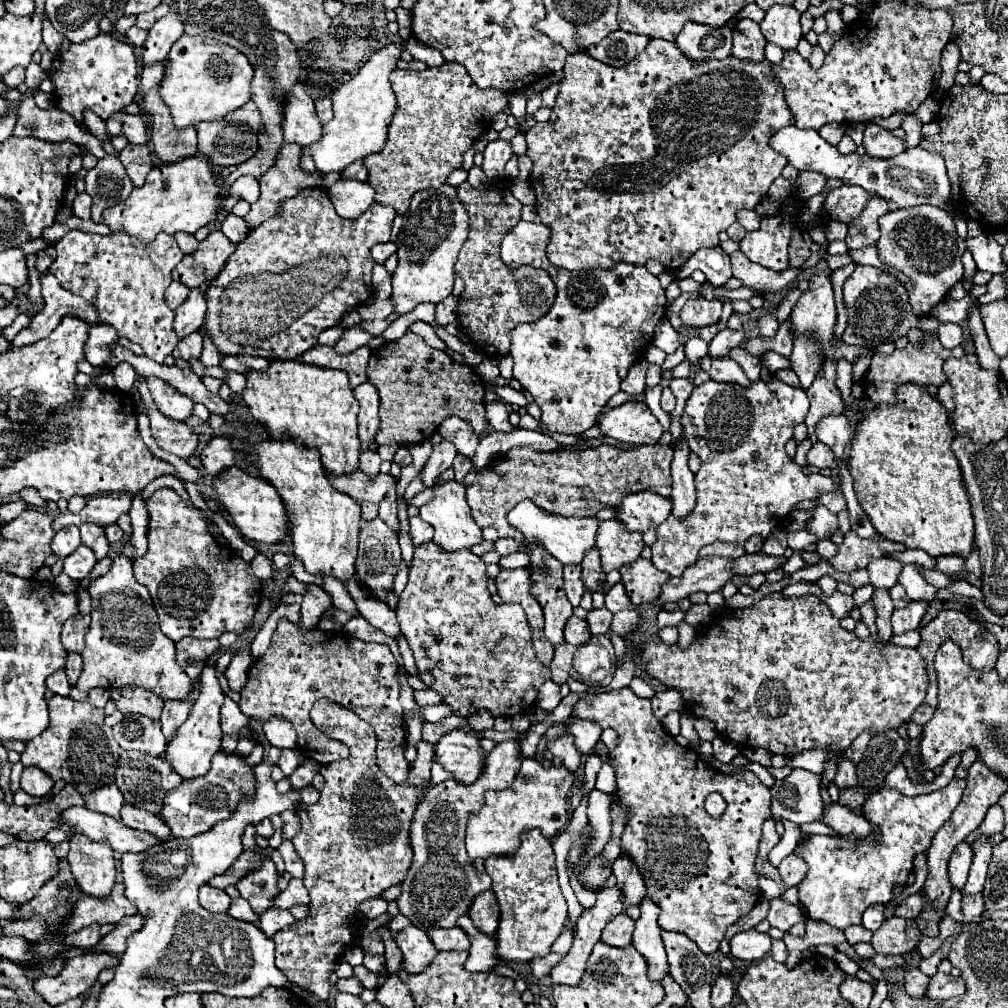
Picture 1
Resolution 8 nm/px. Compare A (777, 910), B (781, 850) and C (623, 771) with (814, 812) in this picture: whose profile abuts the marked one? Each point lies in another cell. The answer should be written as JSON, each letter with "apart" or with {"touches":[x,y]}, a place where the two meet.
{"A":"apart","B":{"touches":[791,820]},"C":{"touches":[771,802]}}

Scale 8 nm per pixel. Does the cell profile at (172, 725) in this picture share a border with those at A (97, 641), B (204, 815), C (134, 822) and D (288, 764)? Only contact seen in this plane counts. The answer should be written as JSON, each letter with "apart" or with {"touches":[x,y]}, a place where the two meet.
{"A":{"touches":[178,699]},"B":"apart","C":"apart","D":"apart"}

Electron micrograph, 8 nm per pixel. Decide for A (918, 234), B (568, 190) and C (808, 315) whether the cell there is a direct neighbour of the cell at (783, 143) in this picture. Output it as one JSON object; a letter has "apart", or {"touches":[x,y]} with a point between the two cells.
{"A":{"touches":[923,204]},"B":{"touches":[775,149]},"C":"apart"}

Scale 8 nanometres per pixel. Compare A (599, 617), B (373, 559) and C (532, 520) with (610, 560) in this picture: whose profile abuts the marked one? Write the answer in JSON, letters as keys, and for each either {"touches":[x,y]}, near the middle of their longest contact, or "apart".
{"A":"apart","B":"apart","C":{"touches":[596,534]}}

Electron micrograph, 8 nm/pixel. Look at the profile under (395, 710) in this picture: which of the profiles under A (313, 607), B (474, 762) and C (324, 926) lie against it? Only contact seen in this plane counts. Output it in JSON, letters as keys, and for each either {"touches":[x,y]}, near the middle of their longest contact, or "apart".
{"A":{"touches":[306,629]},"B":"apart","C":{"touches":[344,743]}}

